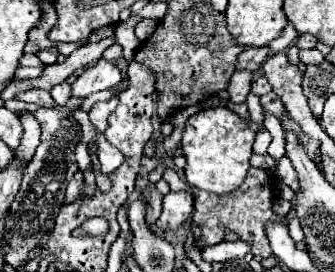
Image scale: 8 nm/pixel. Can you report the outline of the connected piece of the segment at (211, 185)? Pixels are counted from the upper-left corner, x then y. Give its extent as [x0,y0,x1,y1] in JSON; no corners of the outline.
[182,106,256,194]

